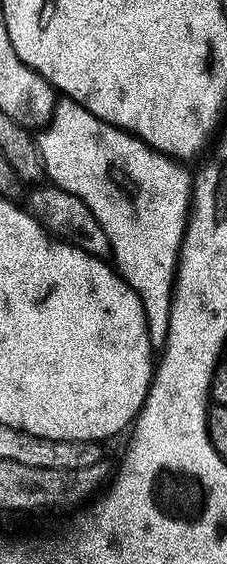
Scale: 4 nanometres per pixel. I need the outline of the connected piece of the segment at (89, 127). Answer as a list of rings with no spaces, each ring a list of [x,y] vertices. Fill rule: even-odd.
[[[72,100],[58,101],[52,122],[40,131],[39,147],[48,181],[58,190],[66,190],[71,196],[83,200],[83,204],[91,208],[95,220],[103,224],[103,232],[107,232],[113,246],[111,258],[115,269],[141,298],[154,347],[164,347],[171,328],[173,287],[177,285],[181,245],[185,239],[185,229],[189,226],[193,205],[194,175],[188,174],[185,171],[188,169],[182,163],[166,154],[160,154],[158,150],[152,150],[134,134],[91,116],[87,108]]]

